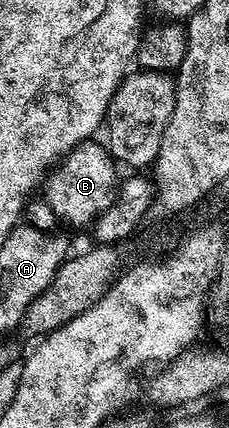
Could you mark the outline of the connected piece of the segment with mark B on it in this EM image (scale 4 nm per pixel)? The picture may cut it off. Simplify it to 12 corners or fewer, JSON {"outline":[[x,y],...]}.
{"outline":[[94,139],[45,178],[51,211],[89,228],[116,201],[117,162]]}

